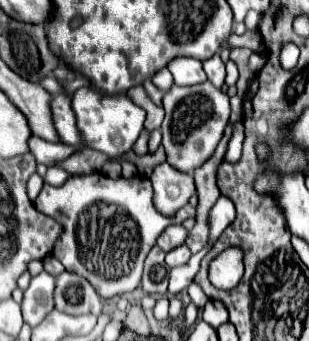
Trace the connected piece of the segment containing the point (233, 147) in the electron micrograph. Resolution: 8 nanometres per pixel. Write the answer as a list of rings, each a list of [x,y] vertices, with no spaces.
[[[236,122],[234,136],[232,136],[232,140],[228,144],[228,150],[226,150],[226,158],[224,158],[226,162],[236,164],[240,160],[240,156],[242,156],[242,142],[244,142],[244,126],[242,126],[242,122]]]

